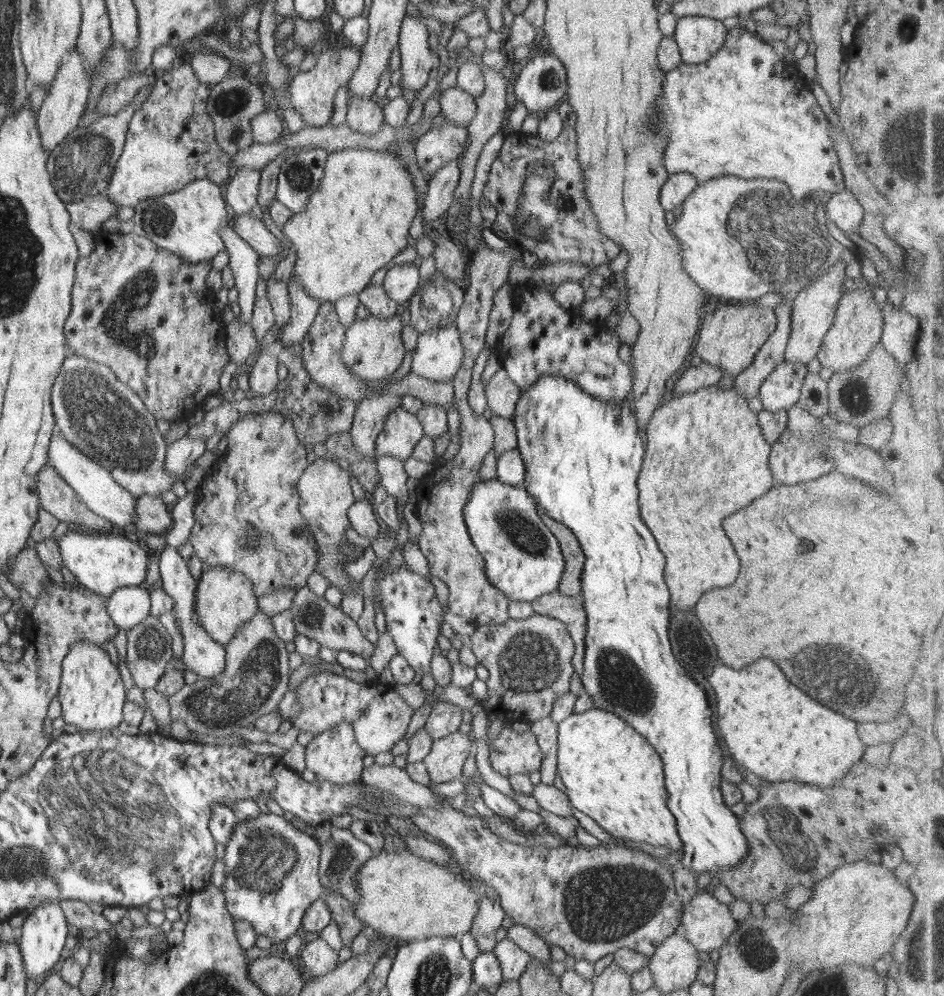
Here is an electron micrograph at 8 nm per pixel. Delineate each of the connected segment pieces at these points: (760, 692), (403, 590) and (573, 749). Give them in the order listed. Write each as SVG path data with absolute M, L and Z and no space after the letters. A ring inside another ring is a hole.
M759 658L741 670L731 670L727 666L713 668L709 676L709 686L715 692L715 716L717 730L725 744L724 753L733 757L739 766L767 783L794 781L795 783L835 784L845 776L851 764L855 764L863 754L861 740L855 734L855 722L837 716L837 712L817 704L805 696L799 688L789 684L781 670L767 658Z
M404 564L396 570L384 573L381 579L375 579L374 603L379 599L383 607L386 631L392 636L396 651L417 674L430 672L430 660L433 656L435 638L439 634L441 606L429 581L405 569Z
M593 707L585 712L571 713L567 718L564 718L561 723L557 725L556 772L559 773L559 777L561 777L561 782L565 787L565 795L567 795L567 799L569 803L573 805L573 808L589 816L589 818L594 820L607 834L617 839L627 840L636 845L641 842L646 842L647 844L651 844L651 846L666 846L667 848L673 849L674 852L682 848L682 842L675 828L674 816L671 815L666 808L667 794L664 790L664 770L660 757L655 753L654 748L645 741L645 738L642 738L635 732L635 729L631 728L629 724L625 724L622 718L615 716L612 712Z

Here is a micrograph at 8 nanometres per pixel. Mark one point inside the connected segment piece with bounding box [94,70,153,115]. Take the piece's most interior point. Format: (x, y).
(116, 96)

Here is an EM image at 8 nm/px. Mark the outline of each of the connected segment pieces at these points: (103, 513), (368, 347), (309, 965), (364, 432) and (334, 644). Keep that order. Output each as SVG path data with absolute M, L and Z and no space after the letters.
M59 432L53 433L48 444L48 461L64 481L73 489L76 496L88 505L88 509L96 515L108 520L110 525L125 527L134 523L135 498L124 488L121 488L111 478L109 472L102 466L95 464L88 456L85 456L73 443L65 440Z
M396 314L386 319L370 317L353 321L349 328L344 330L341 349L342 363L363 382L381 381L391 376L403 360L405 350L400 336L401 322Z
M319 936L309 943L303 942L298 956L302 960L305 977L321 976L340 964L337 961L337 952L333 951Z
M383 393L355 404L349 431L356 453L375 461L375 439L381 432L387 413L391 409L401 406L401 396L403 395L397 395L397 393L389 395Z
M301 587L296 590L291 600L291 606L288 608L291 615L291 622L296 634L306 636L314 640L319 646L336 651L349 651L353 654L362 656L367 660L374 651L374 645L367 641L349 615L346 615L340 607L335 608L325 601L322 596L315 595L308 587Z

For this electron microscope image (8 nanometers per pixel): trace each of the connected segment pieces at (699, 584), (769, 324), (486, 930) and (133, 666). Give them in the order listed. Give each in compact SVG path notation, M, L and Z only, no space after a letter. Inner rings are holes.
M717 385L664 400L651 413L645 432L645 452L636 478L639 516L665 556L663 578L668 588L668 602L677 610L685 610L691 608L703 592L729 586L735 580L739 560L721 530L721 520L745 508L775 484L768 469L770 444L762 437L756 413L748 407L745 397L733 389L721 390Z
M745 304L716 307L713 312L705 314L698 328L693 355L699 356L703 363L719 367L722 374L736 375L753 362L755 353L775 328L776 317L770 308L747 307Z
M479 895L477 912L472 918L470 934L476 940L477 948L481 952L492 952L498 938L495 931L500 928L501 920L505 916L500 900L490 900Z
M147 615L137 626L126 631L126 668L134 685L141 689L153 689L158 678L169 667L171 659L171 636L159 623L157 617Z

